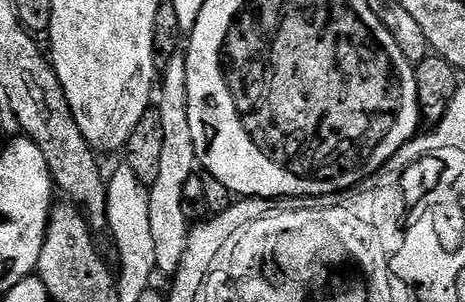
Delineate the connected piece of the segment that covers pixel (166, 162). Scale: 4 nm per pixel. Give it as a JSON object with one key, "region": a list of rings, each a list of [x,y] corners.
{"region":[[[179,53],[171,57],[171,61],[163,68],[162,77],[159,79],[159,99],[161,95],[161,119],[159,125],[163,129],[163,157],[159,157],[159,177],[155,177],[152,187],[148,188],[150,221],[152,230],[152,240],[155,241],[155,265],[156,270],[166,277],[177,274],[179,265],[183,261],[183,253],[187,249],[189,240],[190,220],[185,220],[185,186],[190,177],[195,173],[198,166],[197,154],[195,153],[195,141],[191,141],[191,125],[187,121],[187,65],[184,54]]]}

